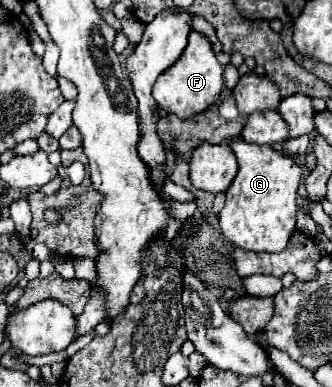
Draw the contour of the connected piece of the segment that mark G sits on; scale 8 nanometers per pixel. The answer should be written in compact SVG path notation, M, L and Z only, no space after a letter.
M234 141L232 151L238 159L238 175L226 191L224 209L218 213L222 235L244 251L280 253L286 249L290 235L296 229L296 191L302 169L292 157L274 151L270 145L254 145Z

